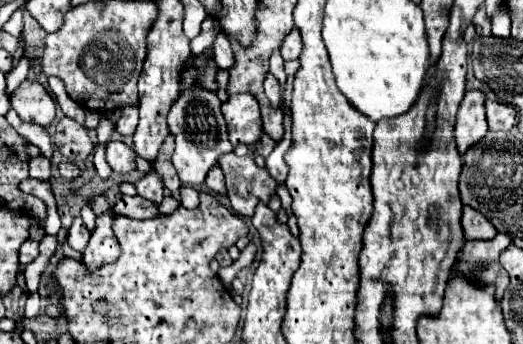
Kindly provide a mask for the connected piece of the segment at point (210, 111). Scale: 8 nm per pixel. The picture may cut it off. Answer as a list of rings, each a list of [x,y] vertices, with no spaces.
[[[192,85],[184,93],[180,93],[178,101],[168,113],[168,125],[170,133],[176,137],[176,151],[172,155],[172,163],[184,185],[202,185],[208,171],[218,165],[220,157],[234,151],[232,143],[228,141],[228,127],[220,111],[220,99],[216,97],[216,93],[210,93],[200,85]]]

